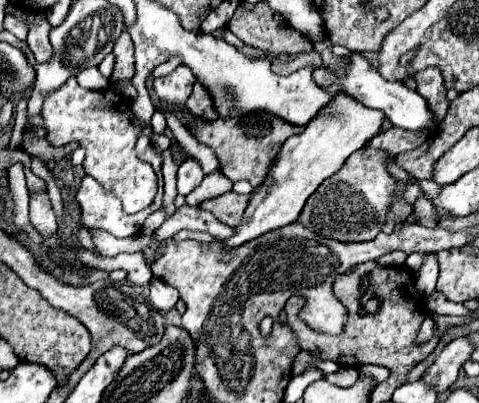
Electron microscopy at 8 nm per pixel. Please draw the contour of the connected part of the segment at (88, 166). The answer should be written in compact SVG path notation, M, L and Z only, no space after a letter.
M69 78L57 92L45 98L41 116L47 128L47 140L53 146L63 146L67 142L79 142L87 154L83 168L87 174L97 178L105 190L117 194L123 202L127 214L147 208L157 194L157 176L147 162L141 162L135 154L135 140L143 132L147 134L157 148L167 150L171 138L161 134L155 136L151 126L141 124L131 112L131 100L119 92L111 90L87 90L77 84L75 78Z

